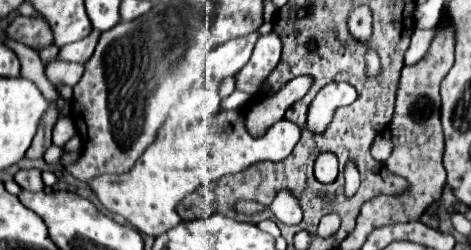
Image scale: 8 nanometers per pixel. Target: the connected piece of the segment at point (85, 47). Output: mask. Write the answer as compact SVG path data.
M92 30L90 36L86 36L84 40L78 40L78 42L72 42L72 44L66 44L64 48L60 48L58 56L54 58L54 62L76 62L76 64L86 64L94 52L94 46L96 46L96 40L98 40L100 32Z

